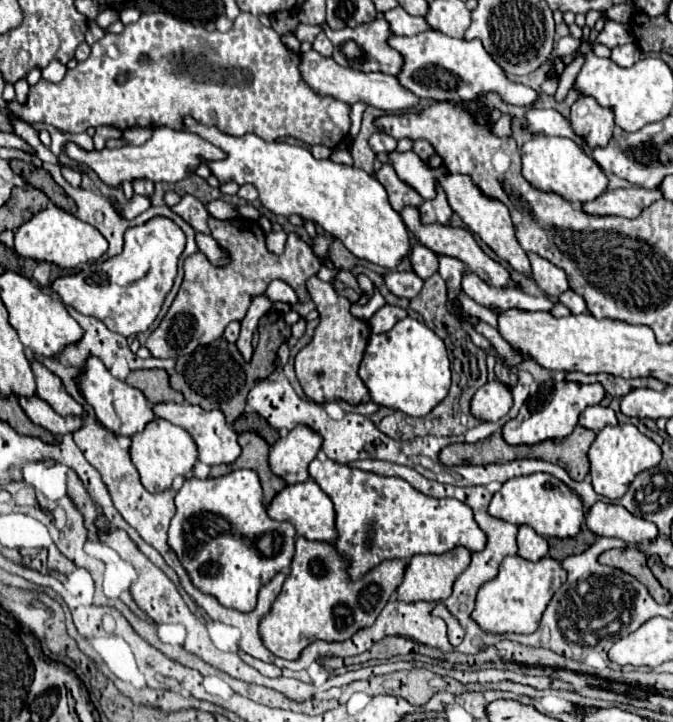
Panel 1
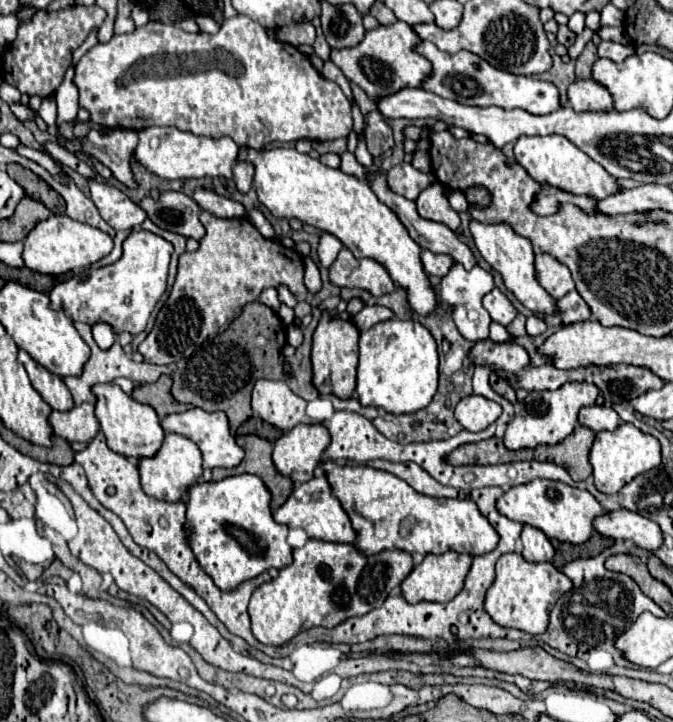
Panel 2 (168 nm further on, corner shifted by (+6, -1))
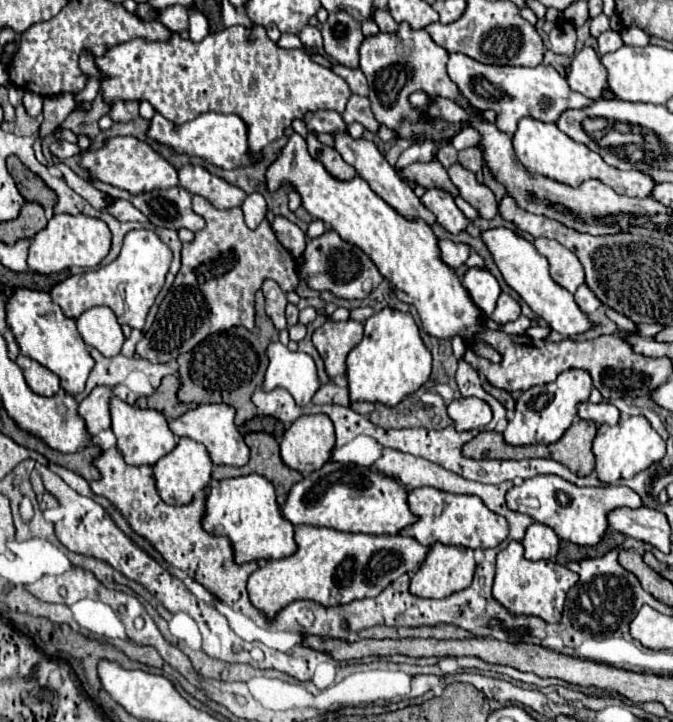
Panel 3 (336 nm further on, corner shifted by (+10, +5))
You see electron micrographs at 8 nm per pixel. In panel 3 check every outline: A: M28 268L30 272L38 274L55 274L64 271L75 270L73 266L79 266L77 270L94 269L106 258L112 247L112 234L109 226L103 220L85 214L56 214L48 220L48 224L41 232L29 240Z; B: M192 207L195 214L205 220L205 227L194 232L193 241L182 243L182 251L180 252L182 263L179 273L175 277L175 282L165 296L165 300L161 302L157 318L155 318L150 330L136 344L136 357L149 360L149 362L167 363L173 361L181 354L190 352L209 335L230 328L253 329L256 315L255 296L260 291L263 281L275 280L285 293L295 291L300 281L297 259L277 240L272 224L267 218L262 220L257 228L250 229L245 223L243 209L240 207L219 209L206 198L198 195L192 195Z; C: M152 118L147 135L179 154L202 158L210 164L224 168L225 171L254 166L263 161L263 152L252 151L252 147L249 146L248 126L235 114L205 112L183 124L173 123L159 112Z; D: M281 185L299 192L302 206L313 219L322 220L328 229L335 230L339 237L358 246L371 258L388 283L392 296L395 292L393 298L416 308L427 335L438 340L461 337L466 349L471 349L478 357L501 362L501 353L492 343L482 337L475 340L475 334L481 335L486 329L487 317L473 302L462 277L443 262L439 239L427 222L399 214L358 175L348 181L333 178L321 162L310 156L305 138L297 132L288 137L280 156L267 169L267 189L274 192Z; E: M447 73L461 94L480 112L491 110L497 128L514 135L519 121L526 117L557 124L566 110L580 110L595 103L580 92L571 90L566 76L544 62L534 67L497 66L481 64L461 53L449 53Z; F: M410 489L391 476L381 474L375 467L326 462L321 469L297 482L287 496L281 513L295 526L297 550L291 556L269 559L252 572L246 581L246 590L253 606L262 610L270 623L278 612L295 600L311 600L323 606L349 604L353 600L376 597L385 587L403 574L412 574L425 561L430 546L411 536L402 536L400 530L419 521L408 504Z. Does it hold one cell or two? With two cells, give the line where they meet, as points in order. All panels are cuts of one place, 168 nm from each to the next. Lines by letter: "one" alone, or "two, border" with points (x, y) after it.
A: one
B: one
C: one
D: one
E: one
F: two, border (295, 526), (305, 523), (308, 525), (324, 525), (351, 532), (373, 534), (398, 533)

